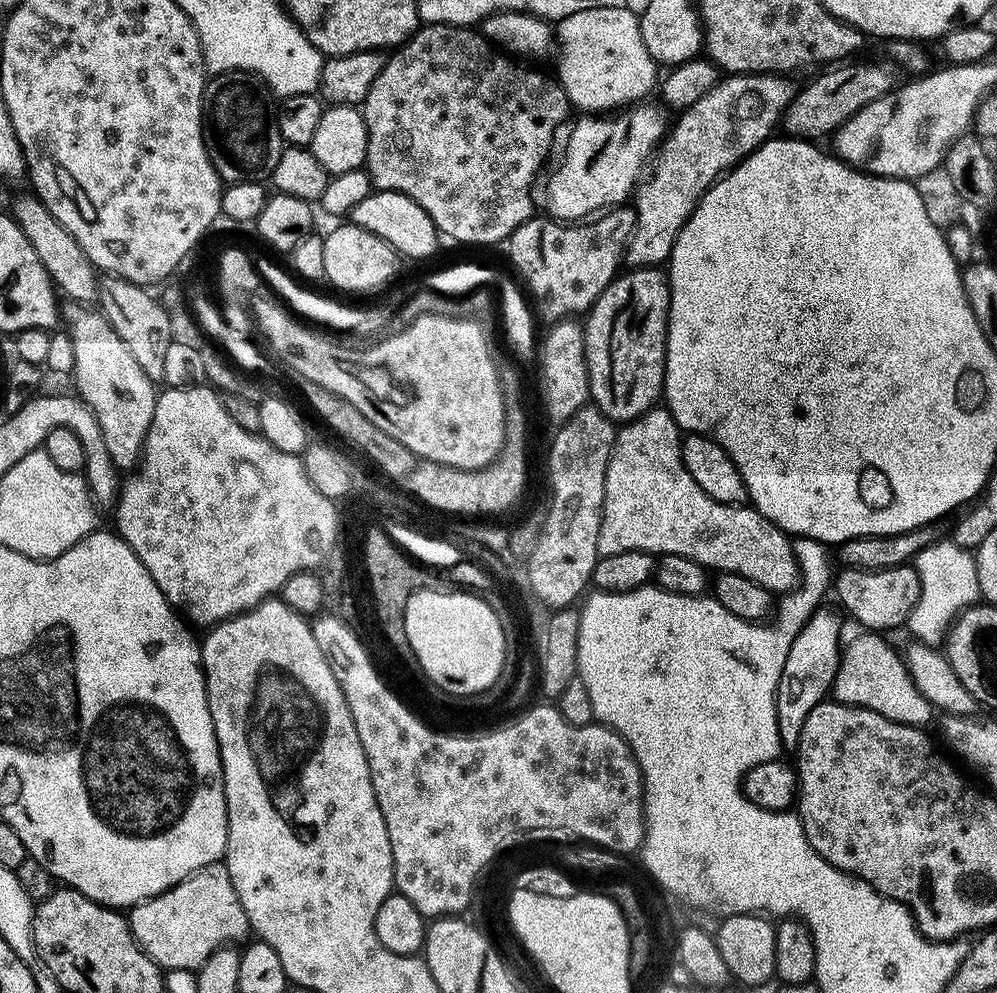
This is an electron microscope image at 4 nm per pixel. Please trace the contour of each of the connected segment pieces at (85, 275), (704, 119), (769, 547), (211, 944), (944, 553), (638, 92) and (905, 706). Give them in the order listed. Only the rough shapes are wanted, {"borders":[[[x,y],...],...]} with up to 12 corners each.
{"borders":[[[36,195],[10,215],[69,301],[95,305],[101,279],[78,238]],[[728,74],[680,117],[634,192],[629,265],[660,266],[702,197],[798,91]],[[657,406],[616,433],[598,550],[682,554],[773,594],[801,574],[751,506],[714,502]],[[220,862],[126,919],[164,970],[199,969],[250,936]],[[945,538],[919,552],[907,631],[943,645],[981,599],[976,557]],[[589,6],[556,26],[573,107],[643,101],[658,65],[639,15]],[[880,634],[847,641],[831,695],[899,724],[932,703]]]}

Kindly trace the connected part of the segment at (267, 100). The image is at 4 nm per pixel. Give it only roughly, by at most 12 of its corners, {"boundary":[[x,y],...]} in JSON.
{"boundary":[[251,72],[205,83],[204,145],[225,185],[271,177],[286,146]]}

